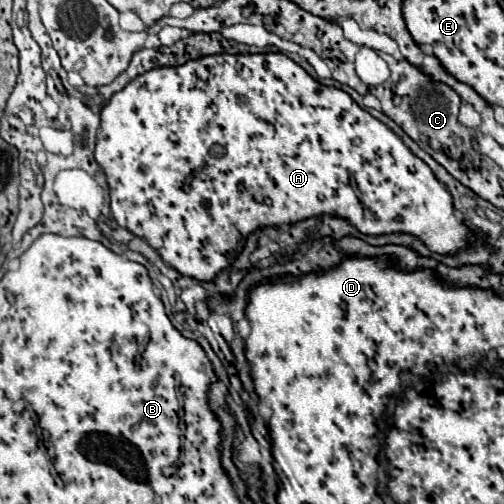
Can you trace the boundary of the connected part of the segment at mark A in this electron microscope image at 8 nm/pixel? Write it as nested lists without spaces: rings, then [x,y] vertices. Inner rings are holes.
[[[212,54],[196,60],[188,60],[182,66],[164,66],[148,70],[136,76],[126,88],[116,92],[102,110],[102,124],[96,138],[96,162],[102,166],[108,188],[110,188],[110,210],[114,220],[130,230],[134,236],[146,238],[152,248],[158,250],[162,260],[176,268],[184,276],[196,280],[212,280],[220,270],[230,266],[244,246],[244,238],[260,226],[282,226],[294,224],[316,214],[336,214],[348,218],[362,234],[388,234],[388,232],[410,232],[424,240],[424,244],[438,254],[454,254],[476,236],[468,226],[454,216],[452,196],[442,186],[432,170],[414,156],[408,146],[380,120],[362,110],[344,90],[334,86],[322,86],[306,70],[302,70],[288,56],[274,54]]]

